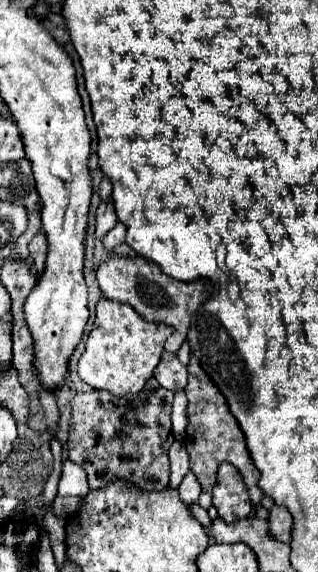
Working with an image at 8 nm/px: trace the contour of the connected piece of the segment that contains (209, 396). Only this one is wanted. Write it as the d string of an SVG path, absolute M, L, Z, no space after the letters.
M190 357L190 363L186 365L186 369L188 369L188 383L186 383L184 391L188 397L188 427L186 427L186 435L184 435L184 447L190 457L190 471L198 477L202 489L206 493L210 493L216 483L216 471L218 471L220 463L224 463L224 461L232 463L242 473L242 477L246 477L246 487L248 487L250 499L252 499L254 507L258 507L258 501L264 493L258 487L260 473L254 469L254 463L248 455L244 433L240 431L236 419L228 411L224 395L216 389L216 385L210 381L210 377L202 371L196 357Z

